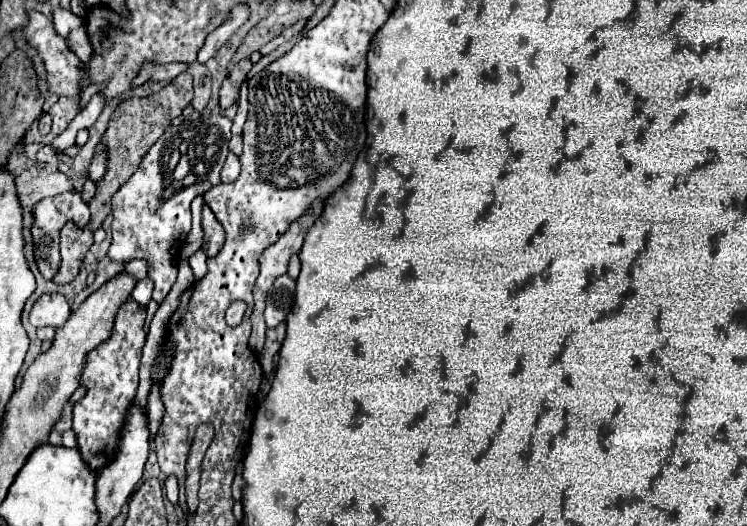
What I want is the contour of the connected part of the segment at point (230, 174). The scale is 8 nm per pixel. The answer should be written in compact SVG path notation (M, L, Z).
M229 153L227 155L227 161L223 165L223 171L221 171L221 181L223 183L233 183L239 177L239 167L241 167L239 157L233 155L233 153Z

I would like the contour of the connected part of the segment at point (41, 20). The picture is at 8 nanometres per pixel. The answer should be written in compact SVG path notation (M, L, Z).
M37 11L29 13L25 37L45 61L49 73L49 87L65 97L75 97L77 93L81 93L79 59L75 59L67 43L61 37L57 37L57 33L53 31L53 23L45 15Z

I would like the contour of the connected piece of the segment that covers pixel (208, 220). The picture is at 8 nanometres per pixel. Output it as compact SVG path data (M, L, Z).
M203 207L203 231L205 231L205 241L203 241L203 251L205 255L217 257L217 253L223 247L225 241L225 231L221 227L221 223L217 223L215 215L209 211L209 207Z

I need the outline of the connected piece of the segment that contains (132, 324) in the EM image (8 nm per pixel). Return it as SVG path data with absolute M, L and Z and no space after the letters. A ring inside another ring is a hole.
M129 299L125 307L121 307L117 313L113 335L97 349L93 349L87 357L87 365L81 377L81 385L87 389L87 395L79 403L75 403L73 431L77 435L83 459L93 471L103 469L107 463L113 461L127 409L135 399L141 349L145 345L143 323L145 323L145 307Z

